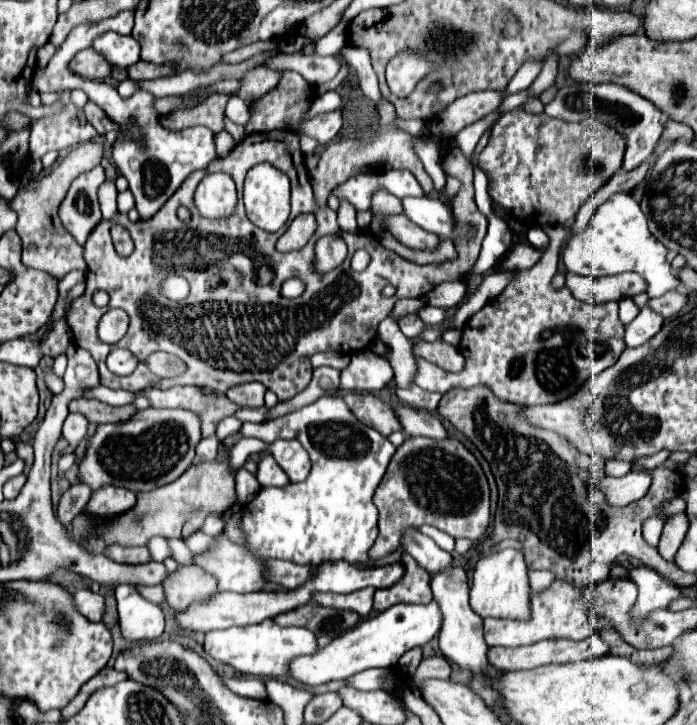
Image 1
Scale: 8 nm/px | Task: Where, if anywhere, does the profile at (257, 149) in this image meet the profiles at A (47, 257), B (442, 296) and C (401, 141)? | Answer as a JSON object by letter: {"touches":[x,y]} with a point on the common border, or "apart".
{"A":{"touches":[84,258]},"B":{"touches":[442,282]},"C":{"touches":[313,193]}}

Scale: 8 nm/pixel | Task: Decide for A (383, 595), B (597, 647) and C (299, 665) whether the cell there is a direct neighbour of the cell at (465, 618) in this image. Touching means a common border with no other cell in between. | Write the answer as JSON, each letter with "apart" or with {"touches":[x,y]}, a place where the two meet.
{"A":{"touches":[430,588]},"B":{"touches":[488,660]},"C":{"touches":[442,615]}}

